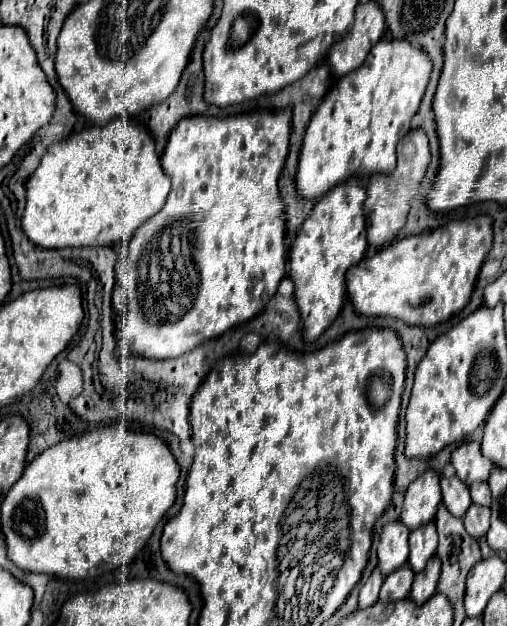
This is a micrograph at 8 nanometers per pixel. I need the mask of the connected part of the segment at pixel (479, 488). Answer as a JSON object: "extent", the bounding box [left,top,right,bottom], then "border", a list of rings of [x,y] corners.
{"extent":[470,482,490,506],"border":[[[486,482],[472,484],[472,486],[470,486],[470,494],[472,494],[472,502],[474,502],[474,504],[490,506],[490,492],[488,492],[488,484],[486,484]]]}

